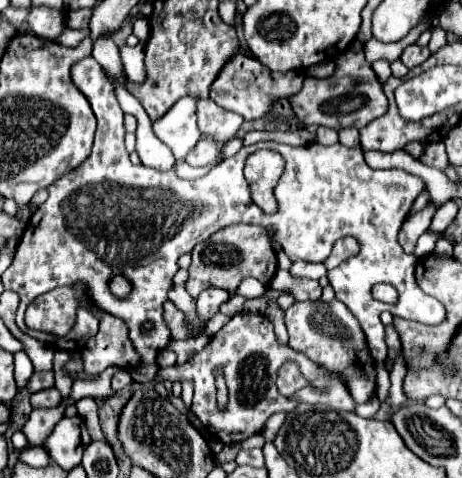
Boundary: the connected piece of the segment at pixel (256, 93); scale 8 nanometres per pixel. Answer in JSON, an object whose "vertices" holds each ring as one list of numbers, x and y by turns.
{"vertices":[[237,53,219,73,217,81,211,85,211,99,227,111,241,115,245,121,261,119,267,115,271,101,279,97,295,95,303,85,305,73,303,71,289,71,289,73,271,73,265,69,257,59,251,59,243,53]]}

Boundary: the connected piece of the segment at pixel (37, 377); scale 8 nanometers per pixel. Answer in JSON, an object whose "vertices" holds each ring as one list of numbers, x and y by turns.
{"vertices":[[45,371,45,373,33,373,29,383,27,383,27,389,29,393,37,393,41,389,49,389,53,387,53,371]]}

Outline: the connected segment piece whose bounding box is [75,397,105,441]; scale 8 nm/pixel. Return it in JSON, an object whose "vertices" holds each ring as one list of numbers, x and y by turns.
{"vertices":[[83,397,81,401,75,403,75,407,77,407,77,413,81,417,85,417,91,439,103,439,105,441,105,435,103,435,103,431,99,427,99,407,97,407,97,403,91,397]]}

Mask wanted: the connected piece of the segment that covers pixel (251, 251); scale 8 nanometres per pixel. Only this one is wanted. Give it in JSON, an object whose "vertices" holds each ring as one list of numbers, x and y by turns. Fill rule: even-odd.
{"vertices":[[233,225,219,229,217,233,213,233,213,237,193,247,191,255,193,263,189,267,189,279,185,283,185,289,193,299,197,299,207,287,221,287,229,293,235,293,245,277,255,277,261,283,269,285,271,277,277,271,277,255,271,247,267,231,257,225]]}

